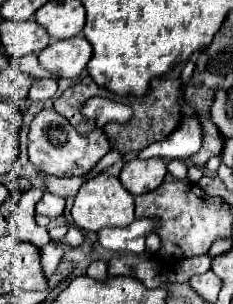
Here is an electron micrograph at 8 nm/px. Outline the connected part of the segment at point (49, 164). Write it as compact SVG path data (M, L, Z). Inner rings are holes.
M44 109L36 115L36 119L30 125L30 135L28 135L28 157L30 161L44 173L50 173L54 177L82 177L90 169L96 167L96 163L112 149L110 137L102 129L104 125L98 123L94 131L80 135L68 119L64 119L60 113L54 109Z

